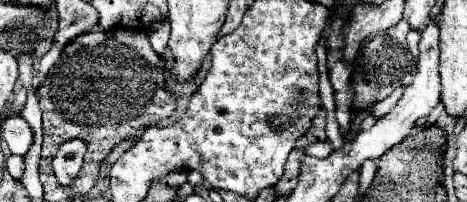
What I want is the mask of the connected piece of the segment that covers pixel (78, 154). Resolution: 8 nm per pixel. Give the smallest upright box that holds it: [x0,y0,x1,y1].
[53,141,85,185]

